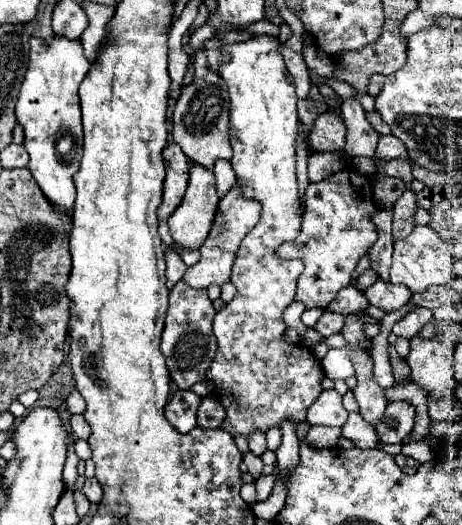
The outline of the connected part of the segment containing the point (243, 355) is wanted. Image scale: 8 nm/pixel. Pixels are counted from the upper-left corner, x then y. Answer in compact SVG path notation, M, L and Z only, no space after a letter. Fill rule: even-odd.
M255 37L251 41L243 41L243 43L233 43L233 45L227 45L223 47L225 53L231 57L229 63L221 65L221 77L225 79L227 83L227 91L229 91L229 143L233 147L233 157L231 157L231 167L235 171L235 177L237 177L237 183L241 185L241 193L245 199L253 199L253 201L259 201L261 203L261 221L245 235L245 239L241 241L239 245L239 251L237 251L237 259L235 259L235 265L233 265L233 273L231 273L231 283L237 287L237 295L233 297L231 303L227 303L217 315L215 315L215 321L213 321L213 333L217 337L217 343L219 343L219 349L217 349L217 355L213 359L213 365L209 367L209 371L205 373L205 379L213 383L213 395L217 397L217 401L223 405L225 409L225 419L223 419L223 425L221 429L225 429L227 433L231 433L233 437L235 435L243 435L245 439L253 433L253 431L261 431L261 433L267 433L269 427L281 427L283 421L293 421L295 427L299 423L305 421L307 417L307 409L309 405L321 395L323 387L321 387L321 381L325 377L321 365L315 361L315 355L311 351L311 347L305 347L301 343L291 343L285 339L285 329L287 329L287 323L283 321L283 311L295 301L295 293L297 293L297 279L303 271L303 263L301 261L285 261L281 257L275 255L275 249L287 241L293 241L299 233L301 233L301 219L303 219L303 211L301 211L301 201L299 201L299 189L297 189L297 175L295 175L295 149L297 149L297 95L295 95L295 87L287 75L287 67L283 63L283 57L279 55L279 41L275 37Z

